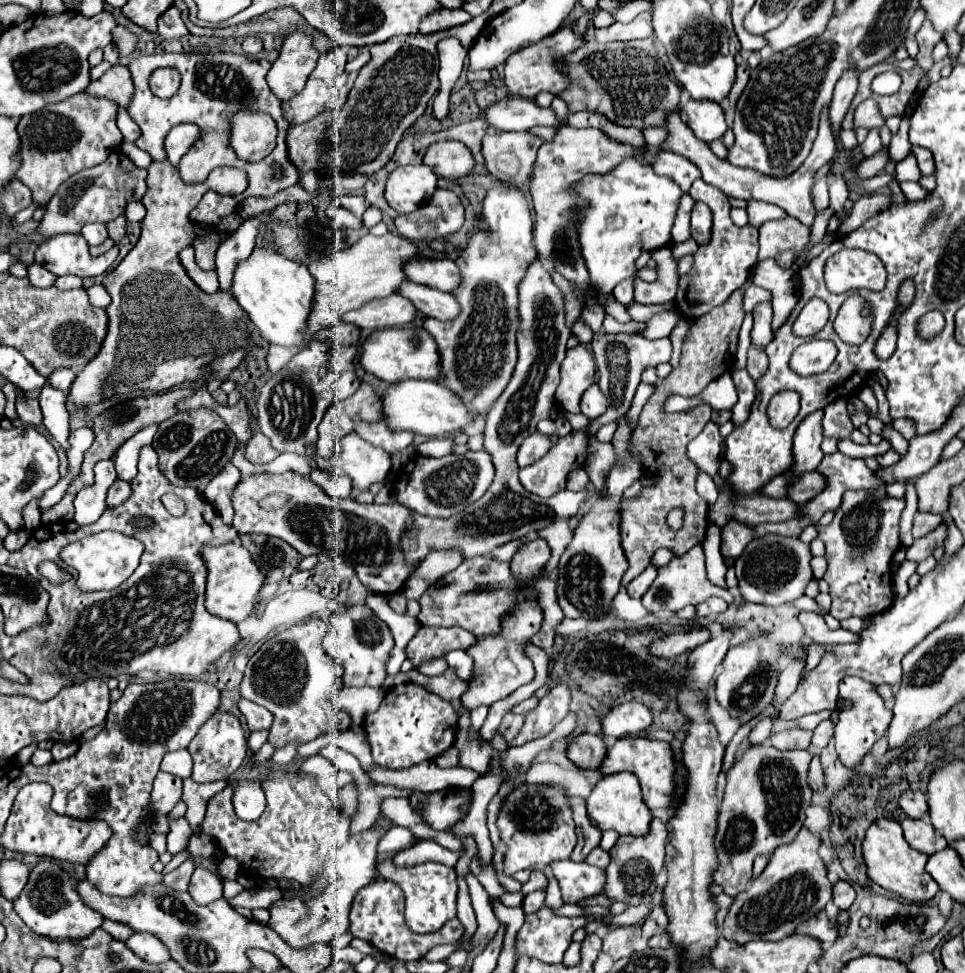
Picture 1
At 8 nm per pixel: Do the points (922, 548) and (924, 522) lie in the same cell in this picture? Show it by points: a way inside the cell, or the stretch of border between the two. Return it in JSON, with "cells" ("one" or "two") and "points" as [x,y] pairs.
{"cells":"two","points":[[915,539],[931,534],[931,531],[934,531],[935,529],[937,529],[937,527],[939,527],[939,525],[942,524]]}

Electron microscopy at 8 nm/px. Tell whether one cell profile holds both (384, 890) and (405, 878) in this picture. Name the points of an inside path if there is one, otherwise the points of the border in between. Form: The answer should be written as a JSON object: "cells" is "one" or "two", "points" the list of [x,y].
{"cells":"two","points":[[379,878],[397,883],[401,891],[405,893],[406,924],[415,933],[434,933],[441,929],[447,921],[456,918]]}

